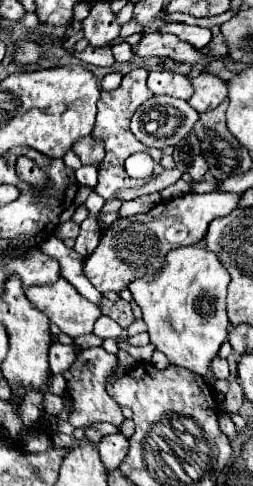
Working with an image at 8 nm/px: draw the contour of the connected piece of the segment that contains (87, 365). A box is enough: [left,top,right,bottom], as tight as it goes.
[67,348,125,428]

